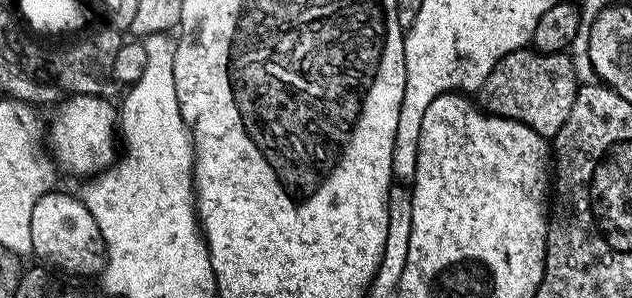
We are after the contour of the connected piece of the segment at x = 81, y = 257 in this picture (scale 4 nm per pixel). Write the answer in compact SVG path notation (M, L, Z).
M52 192L41 196L33 208L33 220L29 220L30 253L44 258L48 267L67 276L102 275L103 267L107 264L107 249L97 228L97 220L89 216L89 208L85 208L82 198L74 193L59 193Z

